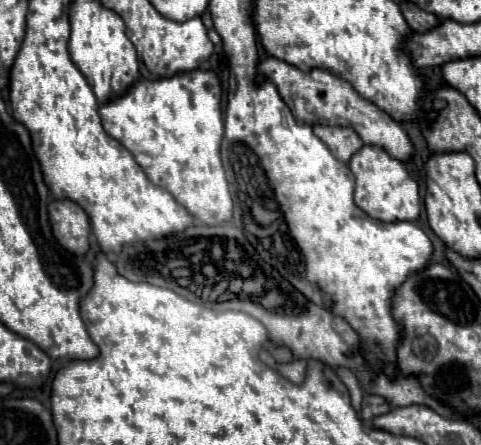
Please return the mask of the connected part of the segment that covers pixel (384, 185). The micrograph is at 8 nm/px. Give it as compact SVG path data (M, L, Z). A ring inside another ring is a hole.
M363 146L349 162L351 172L355 174L355 204L367 212L369 216L381 222L401 222L401 220L417 220L421 212L419 186L407 174L405 166L391 158L383 148Z

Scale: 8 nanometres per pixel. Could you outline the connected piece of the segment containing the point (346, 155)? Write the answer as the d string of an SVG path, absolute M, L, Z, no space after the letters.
M315 124L313 126L313 132L327 144L327 148L333 152L333 156L337 160L341 160L343 164L347 164L349 158L363 146L361 138L351 128Z

